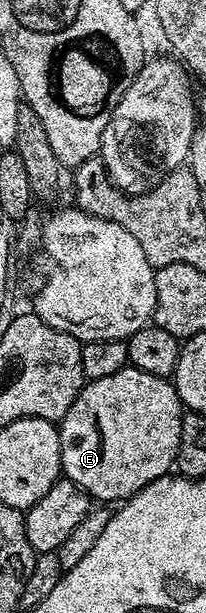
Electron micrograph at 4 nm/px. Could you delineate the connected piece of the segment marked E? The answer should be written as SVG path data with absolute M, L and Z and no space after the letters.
M126 365L120 372L112 372L112 376L104 376L104 380L87 381L58 426L62 474L91 499L98 501L99 498L102 501L99 503L118 504L131 498L152 484L152 480L167 477L175 469L183 413L184 407L174 390L173 381L157 378L132 365Z

